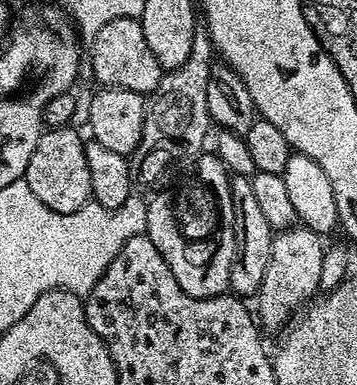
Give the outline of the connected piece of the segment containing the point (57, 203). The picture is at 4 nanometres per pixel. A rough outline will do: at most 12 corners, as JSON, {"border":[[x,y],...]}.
{"border":[[75,126],[41,134],[24,180],[58,213],[92,199]]}

